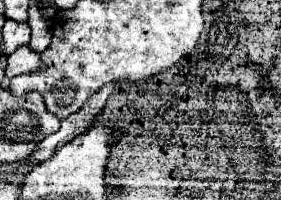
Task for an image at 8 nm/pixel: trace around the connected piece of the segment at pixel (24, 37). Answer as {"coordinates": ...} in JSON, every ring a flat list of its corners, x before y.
{"coordinates":[[16,22,16,48,30,42,30,26,24,22]]}

